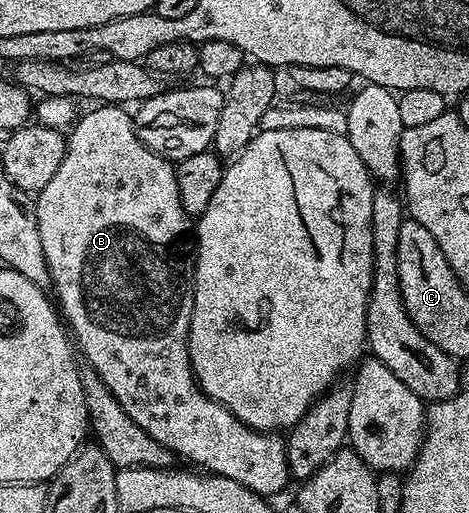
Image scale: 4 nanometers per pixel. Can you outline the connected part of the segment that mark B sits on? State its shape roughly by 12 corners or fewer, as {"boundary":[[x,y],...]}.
{"boundary":[[122,105],[33,202],[86,365],[180,459],[264,496],[286,441],[195,382],[189,216]]}

